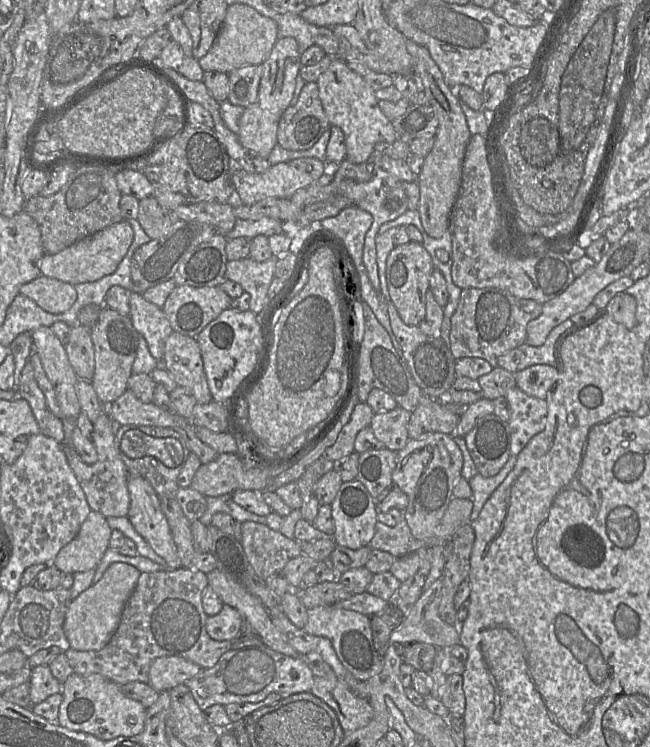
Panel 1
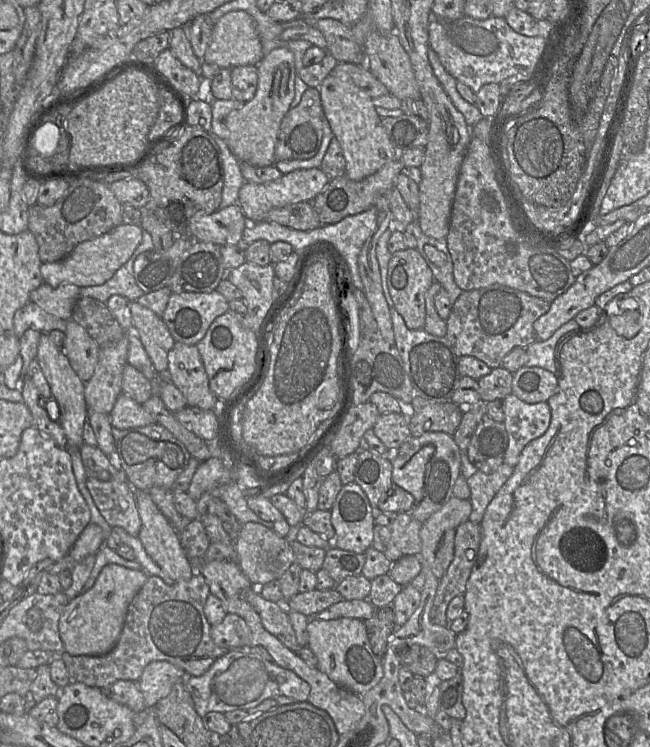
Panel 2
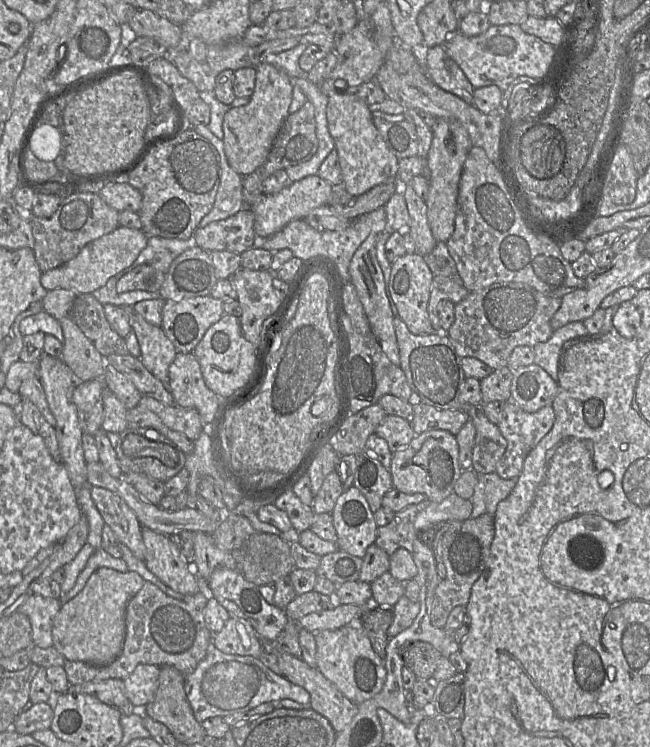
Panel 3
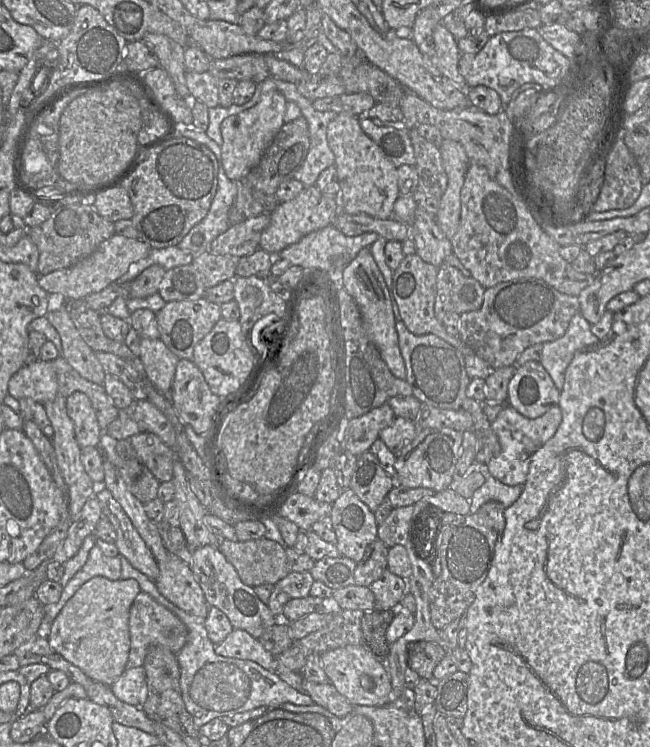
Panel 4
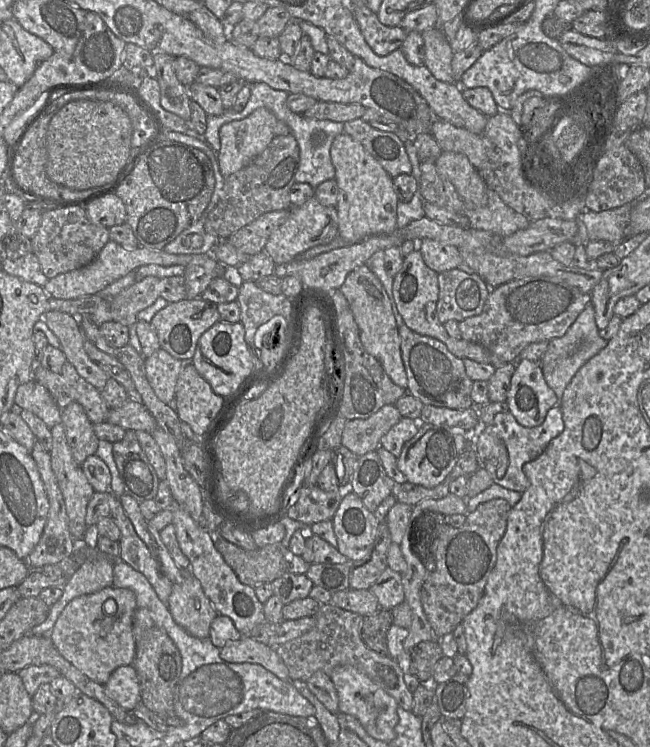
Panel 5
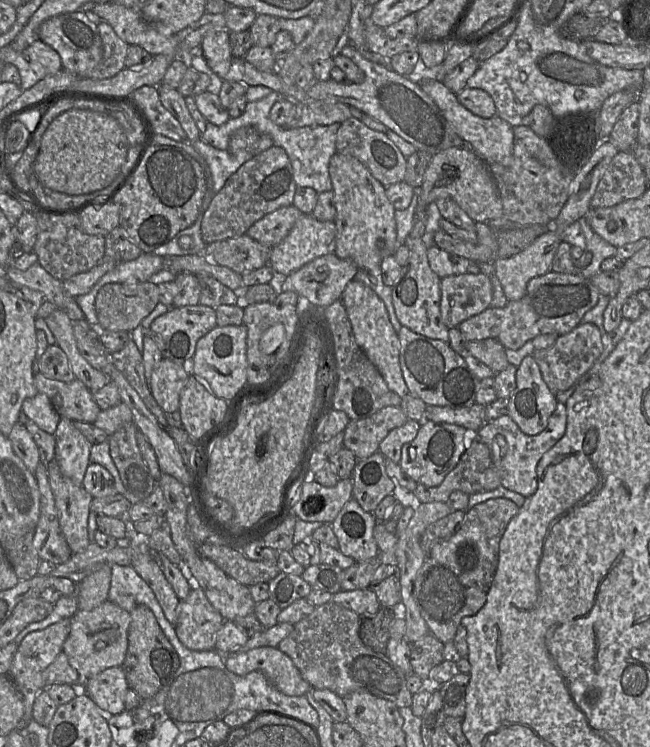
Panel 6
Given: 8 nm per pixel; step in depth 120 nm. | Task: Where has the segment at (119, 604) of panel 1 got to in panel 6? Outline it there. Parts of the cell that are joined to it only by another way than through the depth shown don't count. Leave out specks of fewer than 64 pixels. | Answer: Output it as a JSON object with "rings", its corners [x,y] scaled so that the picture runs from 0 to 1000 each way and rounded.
{"rings":[[[169,803],[138,818],[120,817],[109,826],[108,846],[95,873],[126,910],[137,909],[169,893],[189,890],[197,867],[200,821]]]}

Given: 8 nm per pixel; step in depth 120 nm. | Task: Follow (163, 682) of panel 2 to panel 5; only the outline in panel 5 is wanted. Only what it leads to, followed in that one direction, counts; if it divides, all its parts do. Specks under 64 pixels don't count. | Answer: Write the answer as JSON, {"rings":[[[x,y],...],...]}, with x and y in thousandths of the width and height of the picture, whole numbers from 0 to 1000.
{"rings":[[[205,890],[177,896],[160,916],[162,929],[185,946],[203,952],[215,940],[215,917]]]}

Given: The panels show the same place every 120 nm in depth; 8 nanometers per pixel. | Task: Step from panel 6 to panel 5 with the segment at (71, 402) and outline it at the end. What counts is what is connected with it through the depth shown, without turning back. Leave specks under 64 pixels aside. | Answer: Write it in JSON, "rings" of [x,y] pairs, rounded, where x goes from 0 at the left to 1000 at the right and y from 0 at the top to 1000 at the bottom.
{"rings":[[[106,483],[100,485],[92,499],[58,491],[52,507],[77,525],[92,548],[109,538],[118,538],[126,542],[143,568],[165,562],[169,546],[154,522],[125,505]]]}

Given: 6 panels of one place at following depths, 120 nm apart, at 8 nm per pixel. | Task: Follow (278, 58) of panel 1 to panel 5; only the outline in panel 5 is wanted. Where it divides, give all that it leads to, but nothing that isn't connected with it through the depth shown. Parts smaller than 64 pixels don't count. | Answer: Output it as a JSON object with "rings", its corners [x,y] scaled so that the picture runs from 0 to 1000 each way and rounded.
{"rings":[[[400,143],[372,161],[345,166],[338,171],[340,198],[334,205],[342,234],[349,238],[398,209],[423,185],[422,173],[426,165],[428,159],[415,147]]]}

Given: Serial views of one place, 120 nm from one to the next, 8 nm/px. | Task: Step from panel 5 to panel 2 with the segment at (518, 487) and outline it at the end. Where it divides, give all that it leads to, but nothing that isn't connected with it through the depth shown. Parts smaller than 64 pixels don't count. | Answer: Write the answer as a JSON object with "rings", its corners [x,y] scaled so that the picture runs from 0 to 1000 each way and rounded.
{"rings":[[[789,526],[774,535],[775,569],[782,581],[775,620],[791,627],[808,597],[842,577],[848,548],[842,538],[811,539]]]}

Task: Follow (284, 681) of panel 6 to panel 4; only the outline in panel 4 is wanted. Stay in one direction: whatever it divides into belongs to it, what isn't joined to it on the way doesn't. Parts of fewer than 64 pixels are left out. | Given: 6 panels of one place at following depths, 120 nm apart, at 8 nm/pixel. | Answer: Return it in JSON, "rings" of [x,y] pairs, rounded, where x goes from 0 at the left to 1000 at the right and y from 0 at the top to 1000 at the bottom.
{"rings":[[[358,842],[346,857],[329,863],[331,873],[338,878],[385,884],[414,898],[426,898],[426,881],[395,854],[375,843]]]}

